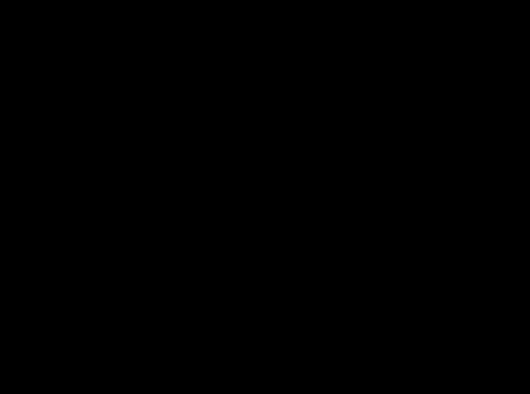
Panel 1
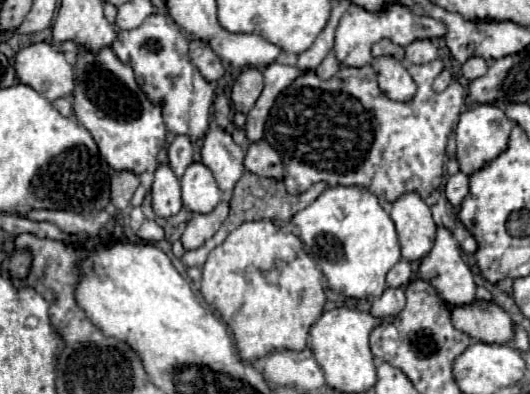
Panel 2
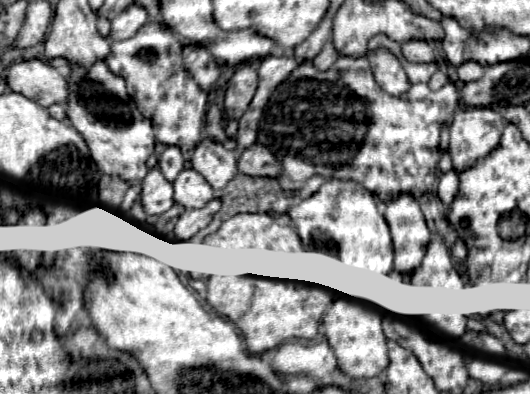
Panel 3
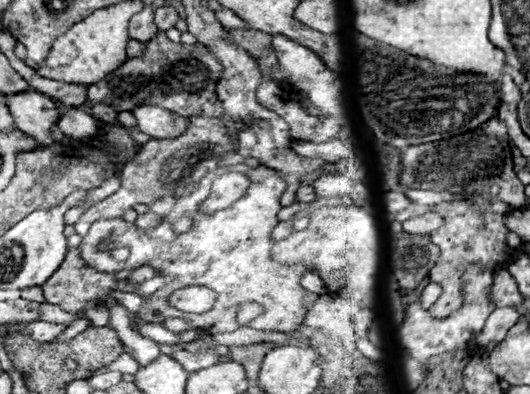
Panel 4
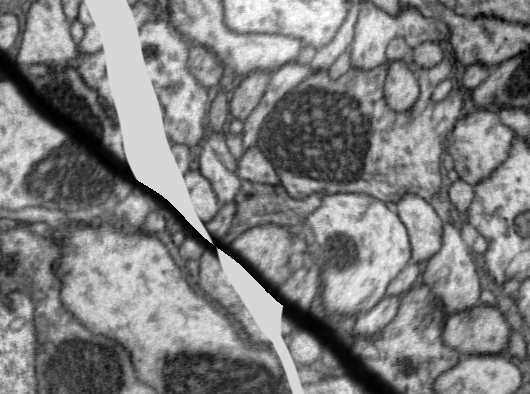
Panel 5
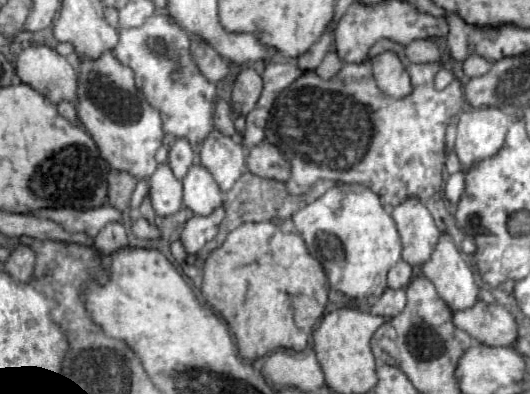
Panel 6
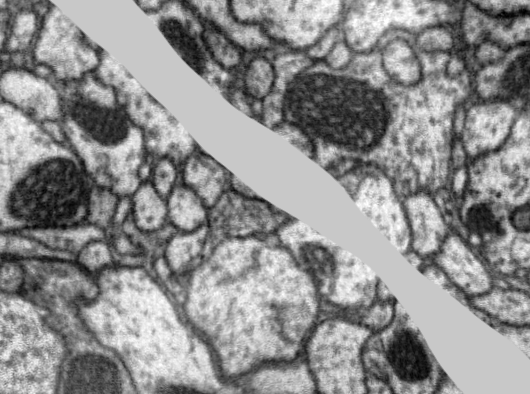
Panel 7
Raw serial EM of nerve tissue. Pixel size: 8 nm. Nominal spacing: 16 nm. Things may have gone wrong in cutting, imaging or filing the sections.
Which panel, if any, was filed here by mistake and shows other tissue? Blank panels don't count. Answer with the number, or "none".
4

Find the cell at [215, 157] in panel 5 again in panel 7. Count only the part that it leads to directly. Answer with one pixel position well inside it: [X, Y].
[205, 176]

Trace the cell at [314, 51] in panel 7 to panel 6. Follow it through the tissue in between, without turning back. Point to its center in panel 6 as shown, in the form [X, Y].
[307, 63]

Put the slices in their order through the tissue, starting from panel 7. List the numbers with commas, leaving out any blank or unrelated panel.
7, 6, 3, 2, 5

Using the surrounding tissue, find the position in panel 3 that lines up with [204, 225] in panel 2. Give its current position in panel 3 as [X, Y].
[197, 216]

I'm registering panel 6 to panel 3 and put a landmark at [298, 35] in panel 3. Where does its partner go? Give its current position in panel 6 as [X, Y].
[301, 45]

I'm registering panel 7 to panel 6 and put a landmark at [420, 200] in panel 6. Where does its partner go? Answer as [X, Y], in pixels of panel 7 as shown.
[429, 191]

